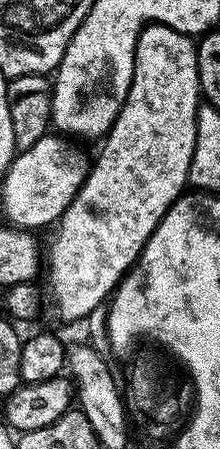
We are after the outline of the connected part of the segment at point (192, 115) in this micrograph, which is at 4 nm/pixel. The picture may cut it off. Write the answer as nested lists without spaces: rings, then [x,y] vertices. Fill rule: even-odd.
[[[150,23],[145,26],[141,31],[139,41],[135,45],[135,65],[133,66],[133,76],[131,77],[131,89],[123,101],[123,109],[119,109],[111,129],[103,136],[103,142],[100,144],[100,146],[102,145],[101,152],[98,153],[97,159],[95,155],[95,158],[92,160],[89,176],[83,181],[79,193],[75,193],[71,205],[67,205],[67,209],[52,228],[52,231],[54,231],[53,236],[49,239],[49,247],[47,243],[43,251],[43,279],[45,275],[45,283],[49,286],[49,293],[47,289],[47,299],[48,302],[49,299],[53,302],[53,307],[57,310],[57,315],[63,322],[77,323],[80,319],[87,318],[101,302],[102,306],[112,296],[113,292],[117,290],[117,286],[121,283],[122,277],[131,270],[134,263],[140,260],[145,242],[151,237],[151,233],[155,233],[159,221],[163,221],[163,217],[171,209],[173,202],[186,190],[189,181],[189,170],[191,169],[191,157],[195,153],[197,116],[202,106],[203,100],[201,98],[201,86],[199,85],[196,42],[190,36],[179,33],[170,27],[164,27],[162,23]]]

